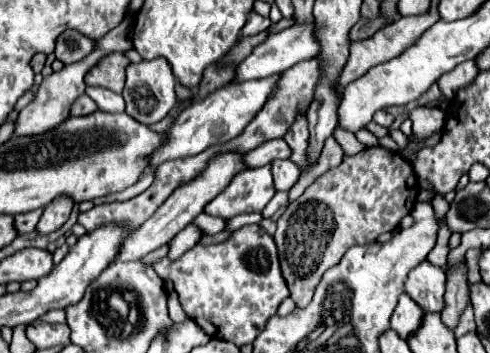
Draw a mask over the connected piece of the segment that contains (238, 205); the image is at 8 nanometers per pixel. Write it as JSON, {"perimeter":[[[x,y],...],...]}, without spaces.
{"perimeter":[[[270,163],[256,169],[244,169],[230,181],[230,185],[220,195],[216,195],[206,205],[204,211],[224,219],[232,219],[238,213],[260,213],[274,193],[276,189],[272,185]]]}

